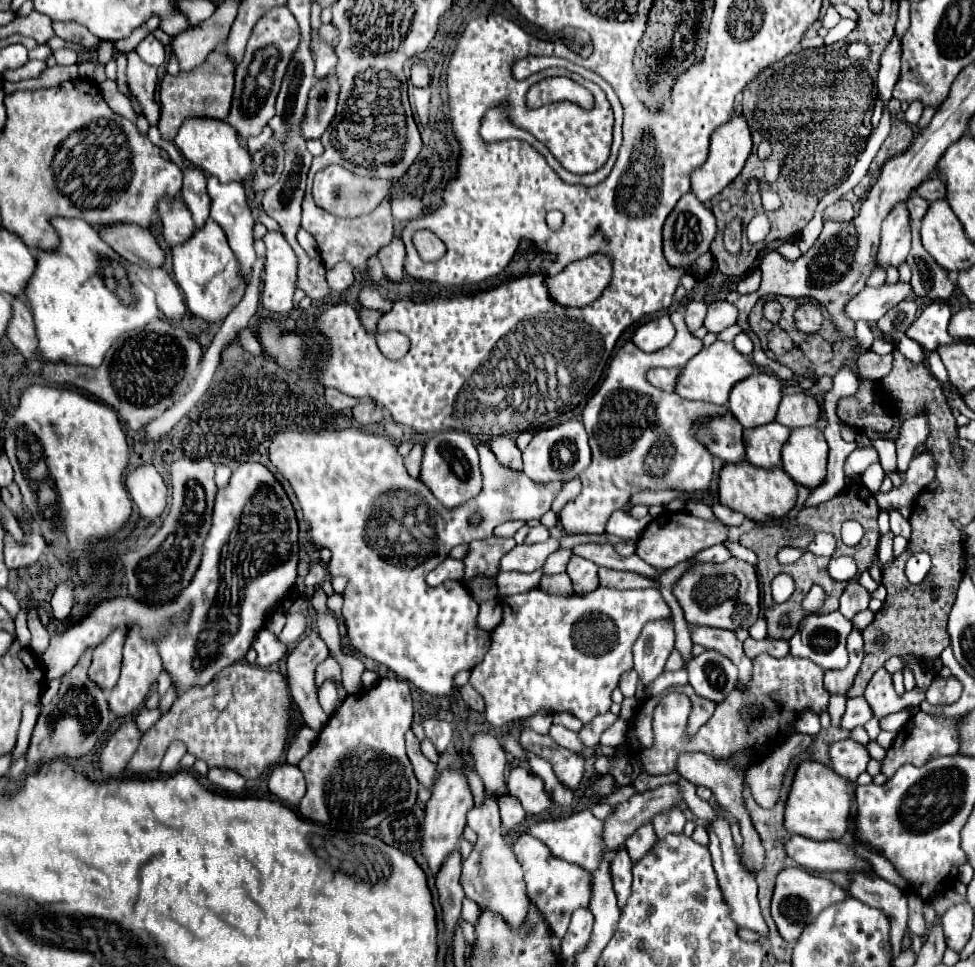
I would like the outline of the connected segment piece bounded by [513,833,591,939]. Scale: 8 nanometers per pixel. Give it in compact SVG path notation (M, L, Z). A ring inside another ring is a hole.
M523 833L517 843L513 845L513 851L523 867L525 883L527 883L527 895L533 905L543 911L547 923L551 925L553 933L563 939L569 927L569 919L575 909L589 907L591 903L591 873L575 863L567 863L565 859L555 859L551 851L547 851L545 843L539 843L533 835Z

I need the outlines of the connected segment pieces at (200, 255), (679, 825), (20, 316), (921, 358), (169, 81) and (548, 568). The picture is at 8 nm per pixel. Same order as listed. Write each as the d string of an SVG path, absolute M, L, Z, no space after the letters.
M207 219L207 223L183 243L173 245L171 255L175 281L183 289L185 303L195 317L221 321L241 301L243 285L239 279L239 263L227 243L227 237L223 235L223 229L213 219Z
M671 809L669 813L657 815L653 819L653 827L659 839L665 839L667 835L681 835L683 833L683 825L685 825L685 815L679 809Z
M11 297L11 307L13 307L13 315L7 325L7 337L17 347L17 351L21 351L25 359L29 359L31 355L35 355L37 349L37 335L35 335L35 323L31 319L31 311L25 305L25 301L19 297Z
M905 335L897 341L897 347L903 349L907 353L907 359L911 359L914 363L923 363L926 359L923 349L915 341L911 341L909 337L905 337Z
M211 51L205 63L195 67L195 71L181 71L179 75L165 75L159 89L159 103L161 105L161 121L159 131L167 141L173 141L177 135L179 125L187 117L205 115L213 119L225 119L231 107L231 95L233 95L233 83L235 83L235 61L227 53Z
M559 549L555 553L551 553L543 565L543 575L557 575L563 573L567 567L567 561L571 557L571 549Z

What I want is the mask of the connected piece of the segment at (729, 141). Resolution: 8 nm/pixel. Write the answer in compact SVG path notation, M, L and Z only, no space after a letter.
M733 115L727 125L721 125L713 135L711 135L711 147L709 147L709 155L707 161L693 171L691 175L691 189L695 191L697 199L701 203L709 203L711 197L715 197L717 193L721 193L743 169L747 157L751 155L751 133L747 127L747 121L743 119L743 115Z

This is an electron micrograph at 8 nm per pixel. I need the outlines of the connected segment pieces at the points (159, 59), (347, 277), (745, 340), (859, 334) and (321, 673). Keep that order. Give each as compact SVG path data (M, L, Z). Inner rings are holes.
M147 35L147 37L137 45L135 53L137 53L145 63L149 63L149 65L153 65L153 67L163 65L163 61L165 61L165 49L163 49L163 45L161 45L153 35Z
M339 263L331 271L327 271L327 283L333 291L345 291L347 287L353 285L353 281L355 277L353 277L353 269L349 263Z
M739 333L739 335L735 337L733 345L735 345L735 349L737 349L741 355L745 355L745 357L749 357L749 355L753 353L753 343L751 343L751 339L749 339L745 333Z
M865 321L855 323L855 337L857 337L857 349L859 351L867 351L875 339L869 323L865 323Z
M325 659L323 663L319 663L317 671L315 671L315 687L317 691L321 689L321 685L325 681L333 681L337 685L337 693L339 693L339 701L343 701L347 697L347 691L341 683L341 667L337 665L335 659Z

